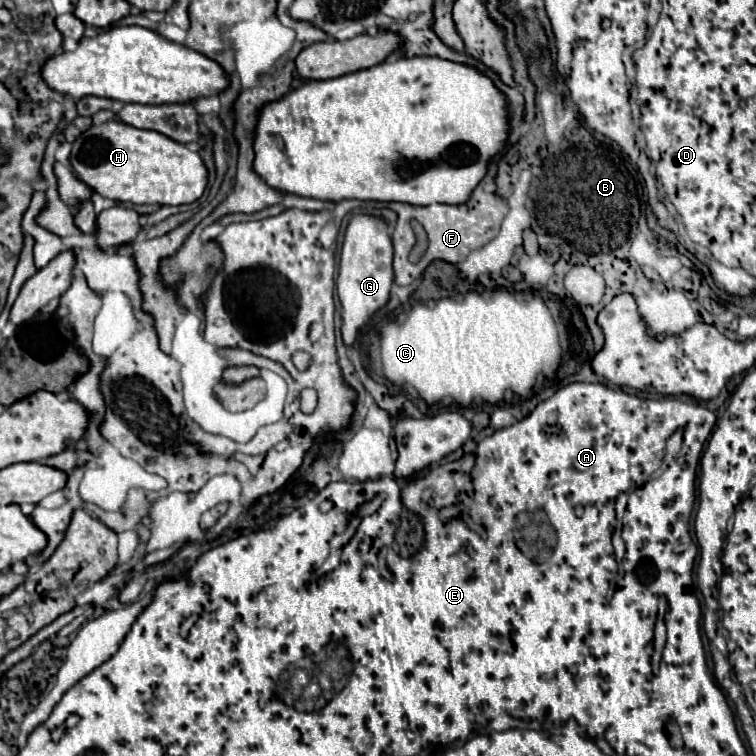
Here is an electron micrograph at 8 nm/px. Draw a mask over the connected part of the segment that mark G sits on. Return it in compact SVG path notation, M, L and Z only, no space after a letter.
M352 216L340 256L340 272L336 280L336 292L342 304L342 340L346 346L356 342L362 326L390 300L390 288L394 282L392 272L392 240L388 236L388 224L374 216Z

